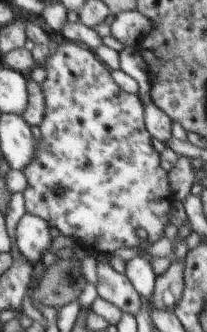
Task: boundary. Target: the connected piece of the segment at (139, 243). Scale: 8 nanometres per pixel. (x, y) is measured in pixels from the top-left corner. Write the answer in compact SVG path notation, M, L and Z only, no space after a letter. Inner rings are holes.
M73 41L56 46L55 52L48 57L44 68L47 70L47 78L40 86L45 98L45 115L39 126L43 138L37 141L34 160L23 170L29 184L23 192L26 211L44 219L51 227L58 228L62 235L72 238L75 244L80 244L88 254L94 253L96 250L109 253L108 251L121 248L144 249L148 245L154 244L156 240L160 240L164 236L164 228L170 223L171 202L174 201L174 198L168 173L160 165L160 154L152 147L151 134L145 127L145 110L141 98L137 94L122 90L112 78L111 69L100 58L88 47L83 47ZM56 186L63 190L62 195L56 194Z

